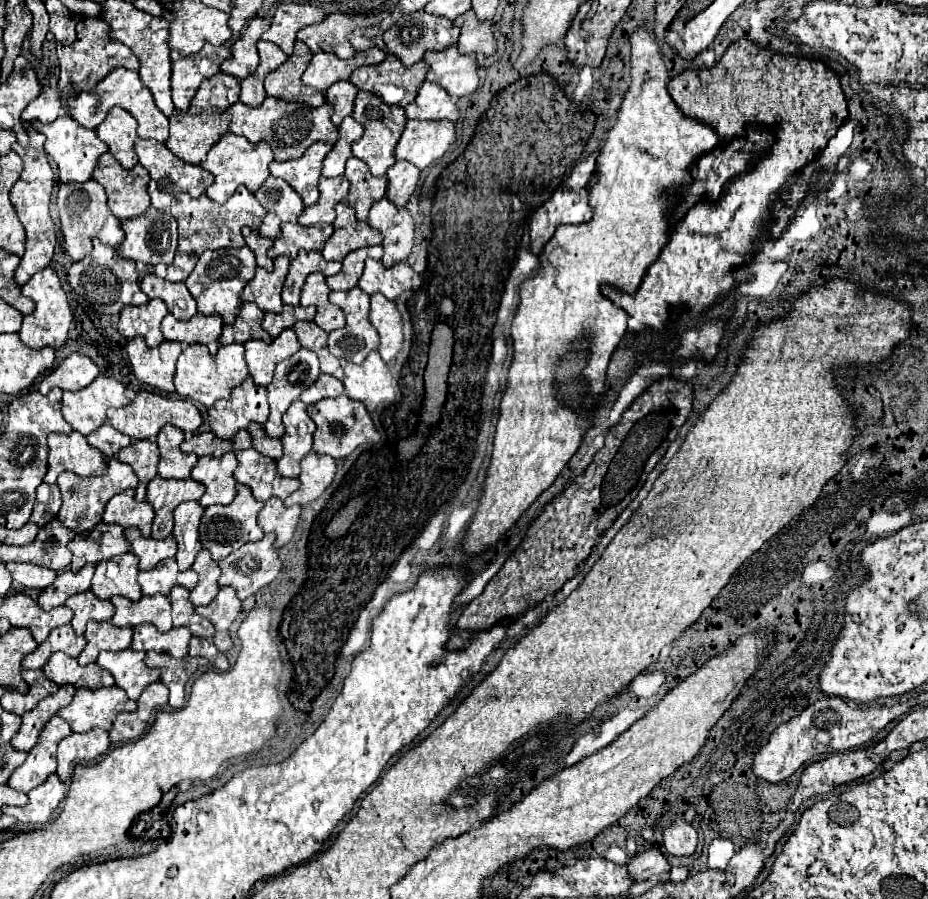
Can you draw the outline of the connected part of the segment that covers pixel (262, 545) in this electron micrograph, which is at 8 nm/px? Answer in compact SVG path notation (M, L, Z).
M265 535L261 541L247 543L235 553L221 559L219 585L235 587L239 599L243 601L271 583L281 571L281 561L273 547L273 541L275 535Z

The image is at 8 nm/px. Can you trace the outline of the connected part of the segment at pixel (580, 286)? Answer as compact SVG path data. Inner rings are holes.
M639 27L631 37L631 87L625 93L625 99L617 111L617 121L607 133L603 149L597 157L595 175L591 177L589 203L593 207L591 221L583 225L563 225L555 231L551 243L539 255L539 273L521 283L519 291L519 307L515 311L511 323L511 337L513 337L513 363L509 367L507 387L501 397L499 405L499 423L493 441L493 457L487 469L487 479L483 487L483 495L475 509L475 515L467 527L467 535L461 541L461 547L467 555L481 555L493 549L501 537L517 523L521 513L529 509L529 505L557 479L563 467L579 449L583 435L593 425L597 401L605 389L605 371L611 353L623 339L627 331L629 315L611 303L605 295L601 295L603 285L611 285L623 293L633 295L651 263L659 257L659 251L667 243L667 211L673 207L673 197L665 193L671 185L691 183L689 167L695 163L703 153L709 153L713 147L719 145L719 135L697 119L683 115L683 111L675 105L667 91L667 67L659 45L651 33ZM587 341L589 359L585 381L589 387L589 395L585 395L579 403L581 413L577 407L571 407L557 397L555 385L555 371L559 363L565 359L567 353L573 351L575 343Z

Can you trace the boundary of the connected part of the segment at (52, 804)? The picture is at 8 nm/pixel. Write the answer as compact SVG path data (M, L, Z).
M49 775L49 779L41 785L35 787L29 793L29 803L23 807L3 807L1 811L5 815L15 817L21 823L33 823L33 825L45 825L51 819L51 813L57 809L61 799L65 797L67 789L59 781L57 775Z

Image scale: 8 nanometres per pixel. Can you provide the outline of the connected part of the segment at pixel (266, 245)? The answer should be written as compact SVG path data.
M243 227L243 237L245 237L245 241L247 241L247 247L255 253L257 265L259 265L259 267L263 267L263 269L267 269L267 271L271 271L273 261L269 259L267 251L271 249L273 239L261 237L261 235L257 233L257 229L251 229L251 227Z

